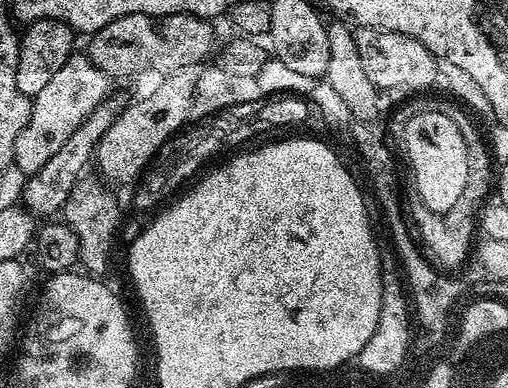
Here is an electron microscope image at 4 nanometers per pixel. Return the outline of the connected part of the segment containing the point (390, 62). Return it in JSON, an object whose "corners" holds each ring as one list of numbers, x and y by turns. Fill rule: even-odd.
{"corners":[[356,28,356,46,366,70,366,78,374,82,381,90,387,88,405,88,408,94,420,94,438,80,438,60,422,42,410,38,406,34,398,34,390,30,374,30,373,28]]}

